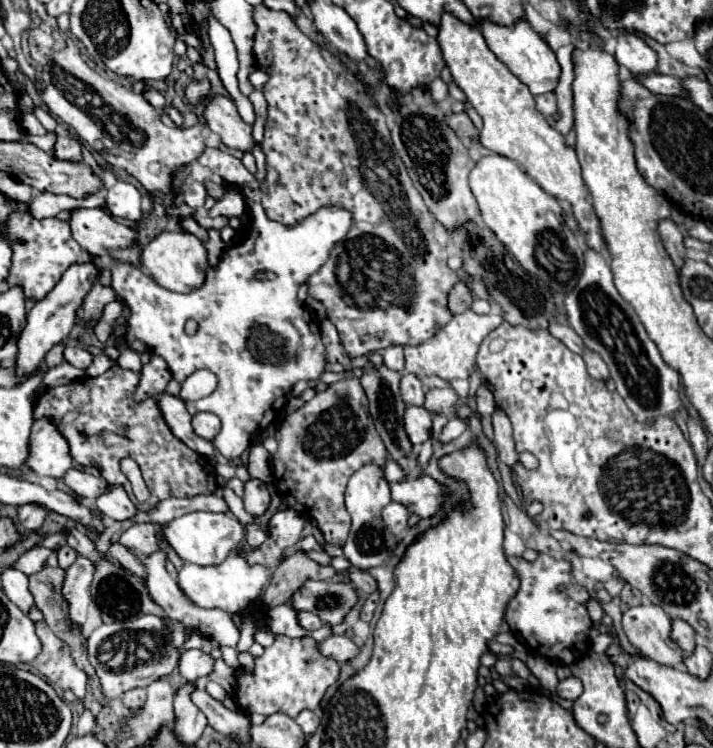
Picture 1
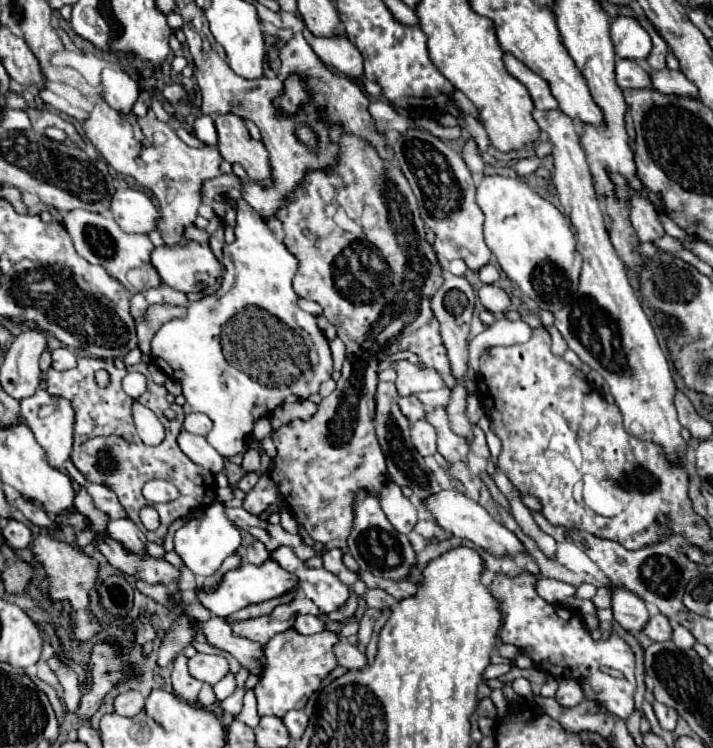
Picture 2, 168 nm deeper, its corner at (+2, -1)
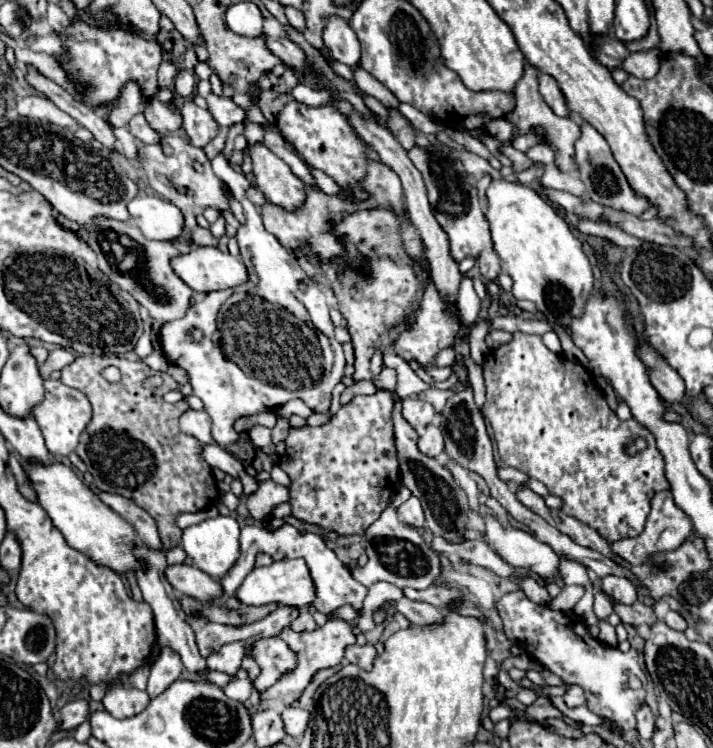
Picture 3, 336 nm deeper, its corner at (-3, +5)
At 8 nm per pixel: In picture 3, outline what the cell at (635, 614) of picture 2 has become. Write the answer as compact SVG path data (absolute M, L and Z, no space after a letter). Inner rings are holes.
M606 576L602 578L602 590L614 598L618 604L634 604L638 600L638 592L636 592L636 584L628 578L620 578L620 576Z

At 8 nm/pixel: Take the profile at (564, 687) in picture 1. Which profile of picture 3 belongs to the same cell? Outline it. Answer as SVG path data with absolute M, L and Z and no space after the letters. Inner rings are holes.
M576 684L568 686L568 688L566 688L566 694L564 694L564 702L566 702L570 708L574 708L574 706L582 706L582 704L586 702L586 698L584 698L584 690L582 690L580 686L576 686Z

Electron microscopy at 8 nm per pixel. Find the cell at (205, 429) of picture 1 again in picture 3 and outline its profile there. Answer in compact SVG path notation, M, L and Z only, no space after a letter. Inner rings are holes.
M186 410L182 416L180 416L180 428L194 436L198 442L202 444L212 444L212 436L210 436L210 416L204 412L204 410Z

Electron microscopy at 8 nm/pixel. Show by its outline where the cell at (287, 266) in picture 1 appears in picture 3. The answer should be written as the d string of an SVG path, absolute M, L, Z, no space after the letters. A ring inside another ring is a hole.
M222 154L212 160L212 170L244 208L246 224L238 228L236 240L248 246L258 284L252 294L230 290L220 304L218 292L206 294L184 318L160 326L160 344L168 362L188 372L194 394L204 402L204 410L212 418L212 438L220 446L230 446L238 442L238 432L234 430L238 418L280 408L292 398L304 400L312 412L328 412L330 392L342 380L346 361L342 344L334 338L326 296L298 266L294 252L266 232L258 208L244 194L250 186L248 178L236 172ZM314 329L330 338L336 356L334 364L326 364Z

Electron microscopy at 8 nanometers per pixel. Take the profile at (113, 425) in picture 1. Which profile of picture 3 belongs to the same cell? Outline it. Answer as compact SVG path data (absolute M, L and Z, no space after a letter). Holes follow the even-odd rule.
M78 356L70 366L62 368L60 374L62 374L60 382L84 392L84 396L92 404L94 414L92 414L92 420L88 422L86 430L80 436L80 444L76 448L76 454L82 458L88 472L94 476L94 484L100 490L116 492L126 498L132 498L140 508L144 508L156 520L164 550L178 546L182 530L176 526L174 518L180 512L198 512L198 510L208 508L218 502L218 486L216 486L212 468L200 456L200 442L194 436L184 434L178 426L178 418L190 406L184 400L176 402L176 404L166 404L162 398L166 392L178 388L178 382L172 376L164 374L162 388L156 388L156 390L144 388L144 380L148 376L152 376L154 370L142 360L132 362L126 358L118 358L118 356ZM110 364L118 366L122 372L122 380L116 384L110 384L100 376L100 370Z

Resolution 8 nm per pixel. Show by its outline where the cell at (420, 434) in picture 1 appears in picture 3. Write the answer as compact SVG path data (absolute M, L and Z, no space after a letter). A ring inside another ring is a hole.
M428 424L420 430L420 438L418 438L418 448L422 454L426 456L438 456L444 450L444 438L438 426Z

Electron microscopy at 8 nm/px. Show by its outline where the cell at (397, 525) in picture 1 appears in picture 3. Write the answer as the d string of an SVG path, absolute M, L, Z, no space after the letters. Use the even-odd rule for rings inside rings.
M410 496L402 506L398 506L398 518L408 524L408 526L414 526L414 528L422 528L426 526L426 520L424 520L424 510L422 510L422 504L416 496Z

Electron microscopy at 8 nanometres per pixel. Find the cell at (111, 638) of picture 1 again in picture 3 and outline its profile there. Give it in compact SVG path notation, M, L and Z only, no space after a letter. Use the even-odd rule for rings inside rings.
M76 698L60 710L60 716L62 716L62 730L70 730L70 728L76 728L88 720L90 706L84 698Z

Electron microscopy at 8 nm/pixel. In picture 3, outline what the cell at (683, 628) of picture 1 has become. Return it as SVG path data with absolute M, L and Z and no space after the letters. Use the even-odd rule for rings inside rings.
M638 600L632 606L624 606L624 604L614 602L614 610L618 612L618 616L622 618L624 624L632 624L632 626L640 626L640 624L652 626L658 620L658 616L654 614L654 608L646 606L642 600Z

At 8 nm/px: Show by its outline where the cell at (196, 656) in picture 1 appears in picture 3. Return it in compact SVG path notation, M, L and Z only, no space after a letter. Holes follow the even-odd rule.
M232 642L232 644L224 644L224 648L220 648L218 652L212 652L212 656L206 658L206 664L210 670L218 670L218 672L226 672L230 676L234 676L240 668L242 658L248 652L248 644L244 642Z

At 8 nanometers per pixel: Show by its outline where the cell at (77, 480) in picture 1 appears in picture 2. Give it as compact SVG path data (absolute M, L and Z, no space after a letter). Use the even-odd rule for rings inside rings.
M87 482L87 490L95 502L95 506L105 512L109 518L127 518L125 508L121 506L121 502L117 500L115 492L107 486L99 486L99 484L91 484Z

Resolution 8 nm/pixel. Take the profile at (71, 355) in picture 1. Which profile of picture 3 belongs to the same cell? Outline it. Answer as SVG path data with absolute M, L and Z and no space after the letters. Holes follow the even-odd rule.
M56 348L56 350L50 352L46 364L40 366L40 372L42 372L44 378L48 378L50 372L54 372L54 370L62 370L64 366L72 364L72 360L76 360L76 356L74 356L70 350L66 350L66 348Z

